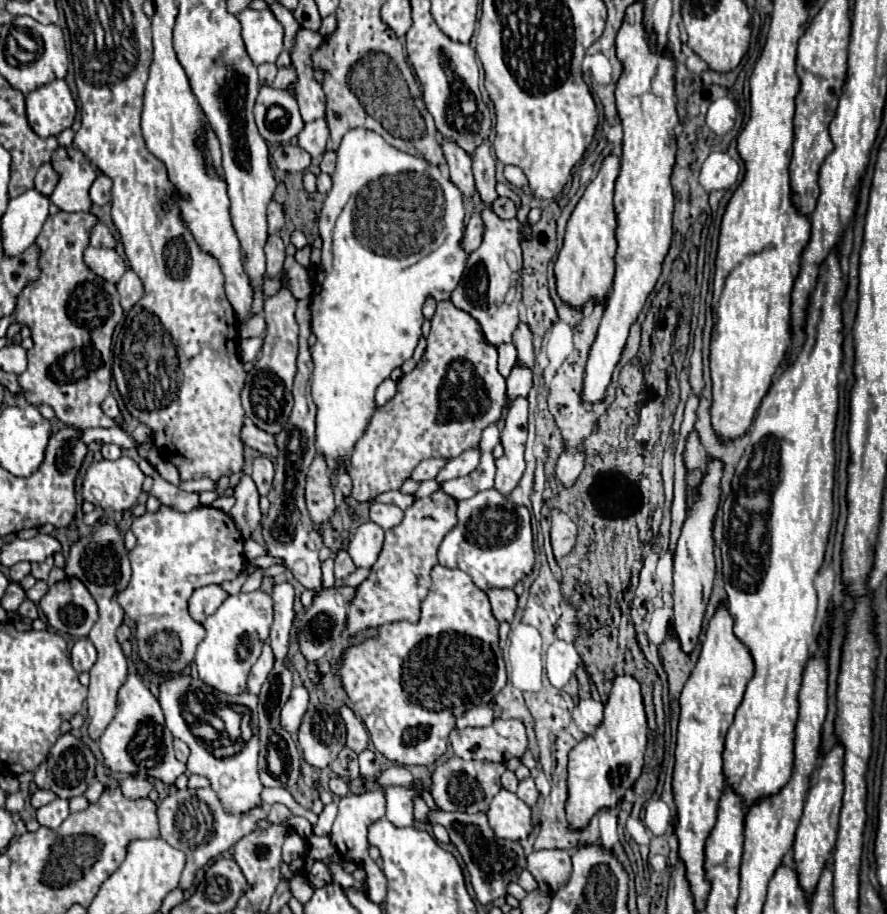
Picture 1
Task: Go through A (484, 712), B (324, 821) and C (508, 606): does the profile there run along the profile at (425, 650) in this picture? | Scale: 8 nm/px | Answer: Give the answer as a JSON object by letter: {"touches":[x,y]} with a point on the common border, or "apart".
{"A":{"touches":[469,709]},"B":"apart","C":{"touches":[490,608]}}

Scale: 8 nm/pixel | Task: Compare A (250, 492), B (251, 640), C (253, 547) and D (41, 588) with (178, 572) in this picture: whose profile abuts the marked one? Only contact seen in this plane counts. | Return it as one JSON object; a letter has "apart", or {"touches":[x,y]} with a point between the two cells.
{"A":{"touches":[235,525]},"B":{"touches":[199,642]},"C":{"touches":[243,550]},"D":"apart"}

